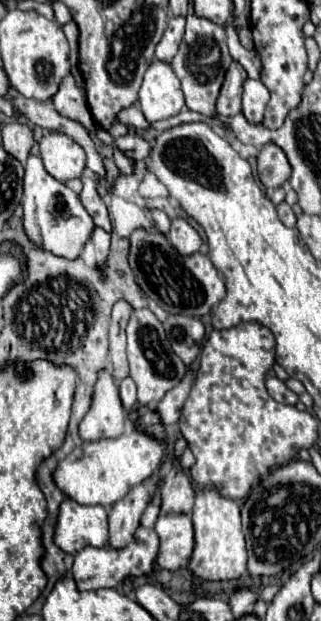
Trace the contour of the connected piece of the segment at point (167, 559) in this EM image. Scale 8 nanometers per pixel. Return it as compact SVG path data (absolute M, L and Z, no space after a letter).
M187 513L161 515L155 523L155 531L161 539L157 565L163 569L187 569L193 555L193 521Z

